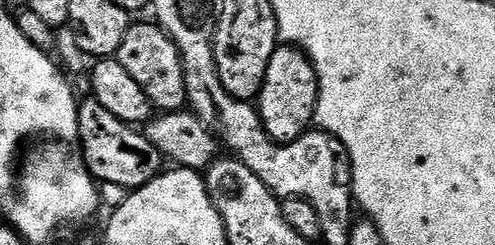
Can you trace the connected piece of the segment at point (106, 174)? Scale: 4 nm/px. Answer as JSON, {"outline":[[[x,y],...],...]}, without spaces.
{"outline":[[[87,97],[87,100],[79,103],[79,138],[83,145],[83,160],[87,166],[87,172],[100,184],[112,183],[118,187],[134,189],[148,185],[164,170],[165,160],[163,154],[157,149],[157,145],[150,143],[142,130],[113,117],[113,113],[109,113],[109,109],[105,109],[105,105],[101,105],[93,97]]]}

